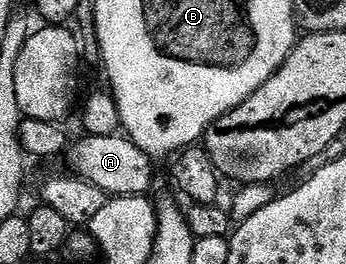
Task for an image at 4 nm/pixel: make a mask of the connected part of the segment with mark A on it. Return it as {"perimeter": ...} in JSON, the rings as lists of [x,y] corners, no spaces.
{"perimeter":[[[125,134],[116,136],[87,136],[69,153],[73,175],[106,192],[107,197],[146,196],[154,184],[155,161],[140,150]]]}

